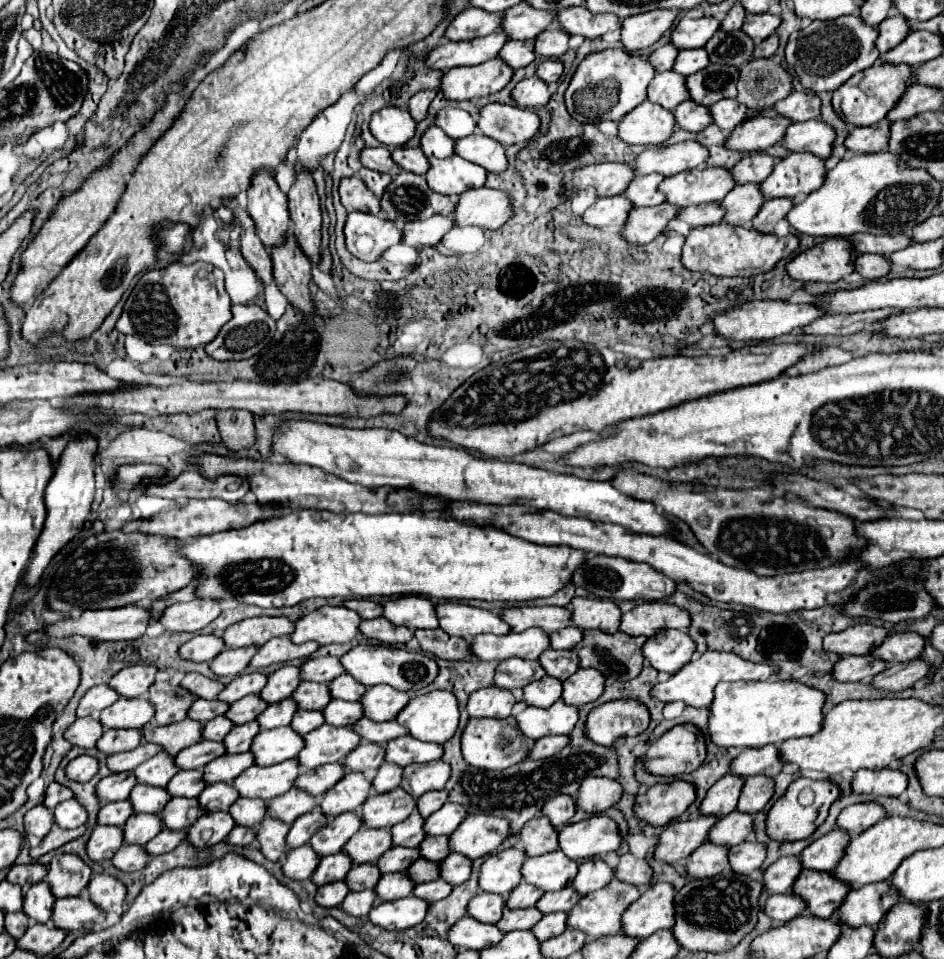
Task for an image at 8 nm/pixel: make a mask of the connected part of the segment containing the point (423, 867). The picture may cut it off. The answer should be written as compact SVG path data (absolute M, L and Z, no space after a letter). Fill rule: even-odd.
M414 860L410 866L408 866L408 876L412 878L412 882L430 882L430 880L436 880L440 878L438 874L438 862L430 862L430 860Z

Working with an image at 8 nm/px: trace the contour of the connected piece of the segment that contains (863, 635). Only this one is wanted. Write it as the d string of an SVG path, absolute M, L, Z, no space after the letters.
M856 624L848 630L828 634L824 638L824 650L840 654L840 656L850 656L850 654L870 654L872 648L878 648L882 640L888 636L888 630L874 626L874 624Z

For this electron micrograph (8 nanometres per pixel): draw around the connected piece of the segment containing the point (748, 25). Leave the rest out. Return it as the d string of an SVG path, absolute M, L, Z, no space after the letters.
M746 14L744 24L742 24L742 32L752 36L752 40L758 44L764 38L768 38L770 34L774 34L774 30L780 26L780 16L772 16L772 14Z

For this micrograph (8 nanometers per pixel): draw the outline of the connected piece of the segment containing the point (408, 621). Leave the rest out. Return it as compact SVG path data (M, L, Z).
M400 596L396 600L386 600L382 608L384 618L412 632L418 628L438 628L436 606L424 596Z

